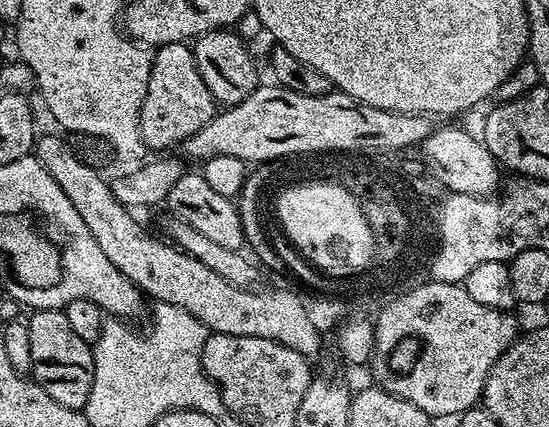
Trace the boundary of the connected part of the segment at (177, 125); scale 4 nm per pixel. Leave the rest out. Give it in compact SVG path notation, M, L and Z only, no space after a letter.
M169 43L153 52L152 73L148 77L148 93L144 97L144 105L140 109L140 137L151 152L166 153L169 147L177 148L192 133L204 129L208 121L216 114L216 104L212 93L208 93L208 85L204 85L204 77L200 77L200 69L196 69L193 50L186 43Z

